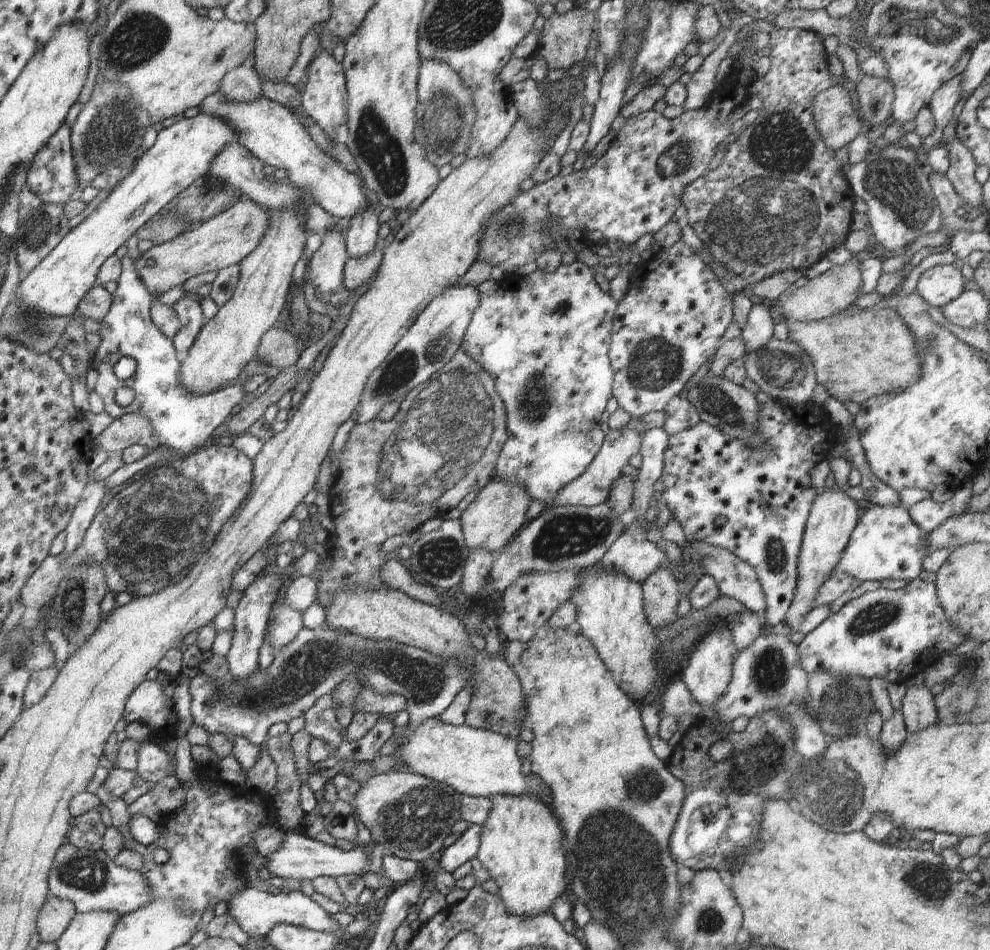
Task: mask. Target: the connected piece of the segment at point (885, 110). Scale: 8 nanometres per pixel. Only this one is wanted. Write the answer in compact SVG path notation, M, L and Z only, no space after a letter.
M865 74L860 82L849 86L858 94L858 104L866 127L891 121L895 92L890 80Z

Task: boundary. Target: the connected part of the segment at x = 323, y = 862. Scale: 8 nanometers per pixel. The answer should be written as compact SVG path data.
M286 832L285 840L281 842L280 848L265 858L265 867L273 876L282 878L296 878L296 880L314 880L316 877L326 875L327 877L339 877L342 875L360 875L370 871L367 856L372 850L363 846L354 847L349 851L343 851L321 842L312 840L300 832Z

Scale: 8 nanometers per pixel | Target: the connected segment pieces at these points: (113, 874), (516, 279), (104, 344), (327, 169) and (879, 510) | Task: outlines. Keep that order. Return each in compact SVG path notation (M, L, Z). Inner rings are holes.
M64 842L55 854L48 884L50 894L68 899L78 913L103 910L116 911L123 916L144 908L153 901L153 888L140 871L118 866L104 849L79 849L69 842Z
M576 259L567 265L560 265L554 272L545 273L536 269L530 275L509 274L506 278L495 281L490 278L476 286L479 292L479 307L474 311L466 334L464 335L461 347L465 348L465 353L471 356L476 362L492 375L495 382L495 389L500 395L507 412L508 438L500 451L496 465L496 479L503 481L514 481L525 486L531 494L531 500L542 500L545 510L553 506L555 494L563 489L569 482L578 478L592 462L598 450L602 446L604 433L600 429L600 416L608 404L608 399L612 397L613 372L609 359L609 346L611 343L612 321L616 314L618 303L609 292L603 292L598 283L594 280L594 270L586 263Z
M132 254L121 259L121 275L117 280L117 289L113 296L108 314L100 323L100 345L92 354L89 368L96 369L98 379L95 392L102 398L105 411L118 418L126 413L143 414L158 435L160 445L172 451L172 457L182 458L193 455L209 443L212 432L230 416L236 404L243 404L243 389L240 384L251 379L238 379L238 384L226 387L207 395L189 393L180 382L181 363L176 357L172 339L154 326L151 319L151 306L156 302L155 296L138 278ZM122 356L132 358L136 362L134 376L126 380L118 380L114 374L114 365ZM128 386L134 390L134 400L127 407L120 407L114 400L116 390Z
M215 92L207 96L201 102L200 113L205 115L214 115L218 118L225 119L228 125L233 126L237 141L246 147L256 158L259 158L263 164L276 166L276 168L284 168L288 173L291 184L299 189L308 192L314 202L318 203L326 212L329 212L336 218L349 219L353 214L358 211L363 211L366 207L372 207L375 212L380 212L381 207L375 208L367 201L362 188L360 187L360 177L356 174L348 172L343 164L338 163L330 154L325 153L318 147L312 137L307 134L305 126L299 121L299 118L291 112L290 109L283 107L276 101L262 96L254 102L241 102L233 103L226 100L223 94Z
M864 504L856 528L844 549L842 558L833 571L849 574L858 580L908 580L923 576L922 560L926 557L925 533L911 518L909 512L901 506Z

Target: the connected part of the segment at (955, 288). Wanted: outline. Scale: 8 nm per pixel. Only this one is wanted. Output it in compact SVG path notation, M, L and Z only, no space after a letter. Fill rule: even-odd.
M952 263L930 267L919 277L916 291L930 306L940 309L965 291L960 271Z

